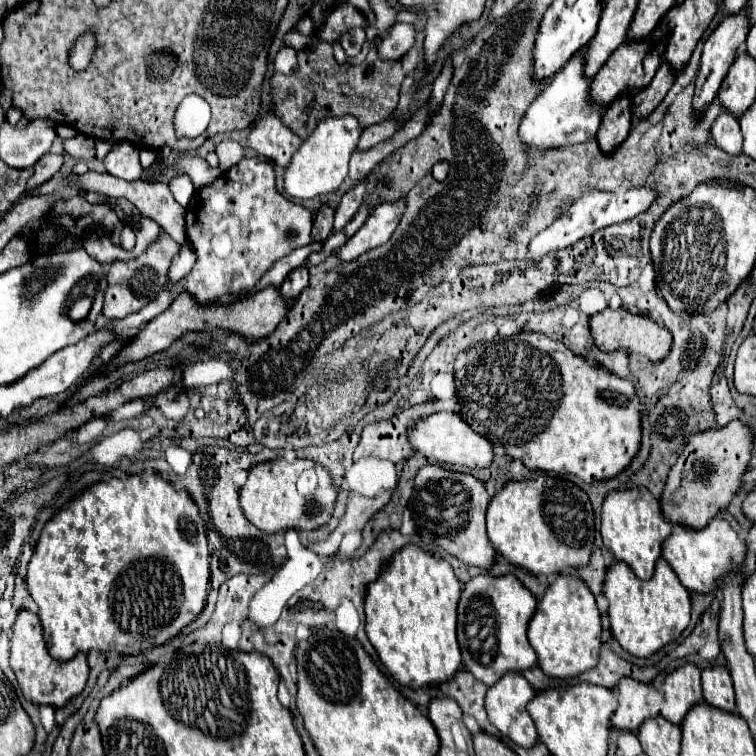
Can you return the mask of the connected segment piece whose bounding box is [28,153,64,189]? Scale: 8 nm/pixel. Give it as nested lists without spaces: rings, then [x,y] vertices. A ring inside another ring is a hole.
[[[54,153],[44,155],[44,159],[40,159],[40,163],[36,163],[36,167],[34,167],[34,175],[28,181],[28,189],[50,181],[62,169],[62,165],[64,165],[64,153],[62,155],[54,155]]]

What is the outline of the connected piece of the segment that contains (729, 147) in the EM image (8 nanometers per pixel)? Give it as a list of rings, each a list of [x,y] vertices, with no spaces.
[[[722,109],[718,119],[714,121],[712,141],[730,155],[738,155],[742,151],[742,133],[740,133],[738,117],[728,109]]]

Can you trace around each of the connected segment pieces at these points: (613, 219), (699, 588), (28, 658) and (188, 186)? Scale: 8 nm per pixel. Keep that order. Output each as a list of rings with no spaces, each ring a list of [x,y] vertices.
[[[634,187],[630,189],[628,193],[624,195],[618,195],[618,193],[604,193],[604,191],[594,191],[594,193],[588,193],[580,199],[576,199],[576,203],[570,207],[568,213],[564,213],[554,225],[550,225],[546,231],[542,231],[540,235],[536,235],[530,245],[528,245],[528,259],[532,261],[540,261],[544,259],[546,255],[550,255],[552,251],[558,251],[558,249],[566,249],[566,247],[572,247],[574,243],[578,243],[580,239],[584,237],[590,237],[592,233],[596,233],[598,229],[602,227],[608,227],[612,223],[620,223],[620,221],[626,221],[626,219],[632,219],[636,217],[638,213],[646,211],[652,203],[652,199],[656,197],[656,191],[652,191],[650,187]]]
[[[712,519],[712,525],[704,529],[692,529],[682,523],[672,525],[670,537],[662,545],[662,559],[670,563],[682,585],[694,593],[710,593],[718,579],[722,579],[732,567],[744,567],[746,543],[740,541],[736,531],[724,519]]]
[[[22,609],[14,621],[12,627],[12,643],[10,643],[10,667],[16,673],[16,679],[22,687],[22,693],[28,701],[36,705],[50,705],[50,707],[62,707],[70,697],[78,695],[88,679],[88,663],[86,655],[78,653],[74,659],[58,661],[50,657],[42,623],[36,613]]]
[[[180,175],[180,177],[172,177],[172,179],[170,179],[170,191],[172,191],[174,199],[176,199],[182,207],[186,207],[196,189],[194,189],[190,177]]]

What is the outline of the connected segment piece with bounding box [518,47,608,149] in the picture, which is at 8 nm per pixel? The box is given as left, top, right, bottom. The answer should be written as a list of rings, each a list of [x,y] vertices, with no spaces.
[[[582,47],[562,69],[556,73],[550,81],[550,85],[536,97],[536,101],[530,105],[526,111],[522,123],[520,123],[520,141],[526,143],[532,149],[550,149],[550,147],[564,147],[564,145],[574,145],[574,141],[588,141],[594,139],[602,119],[606,115],[608,105],[598,105],[594,103],[590,89],[594,77],[586,75],[586,65],[584,65],[584,51]]]

